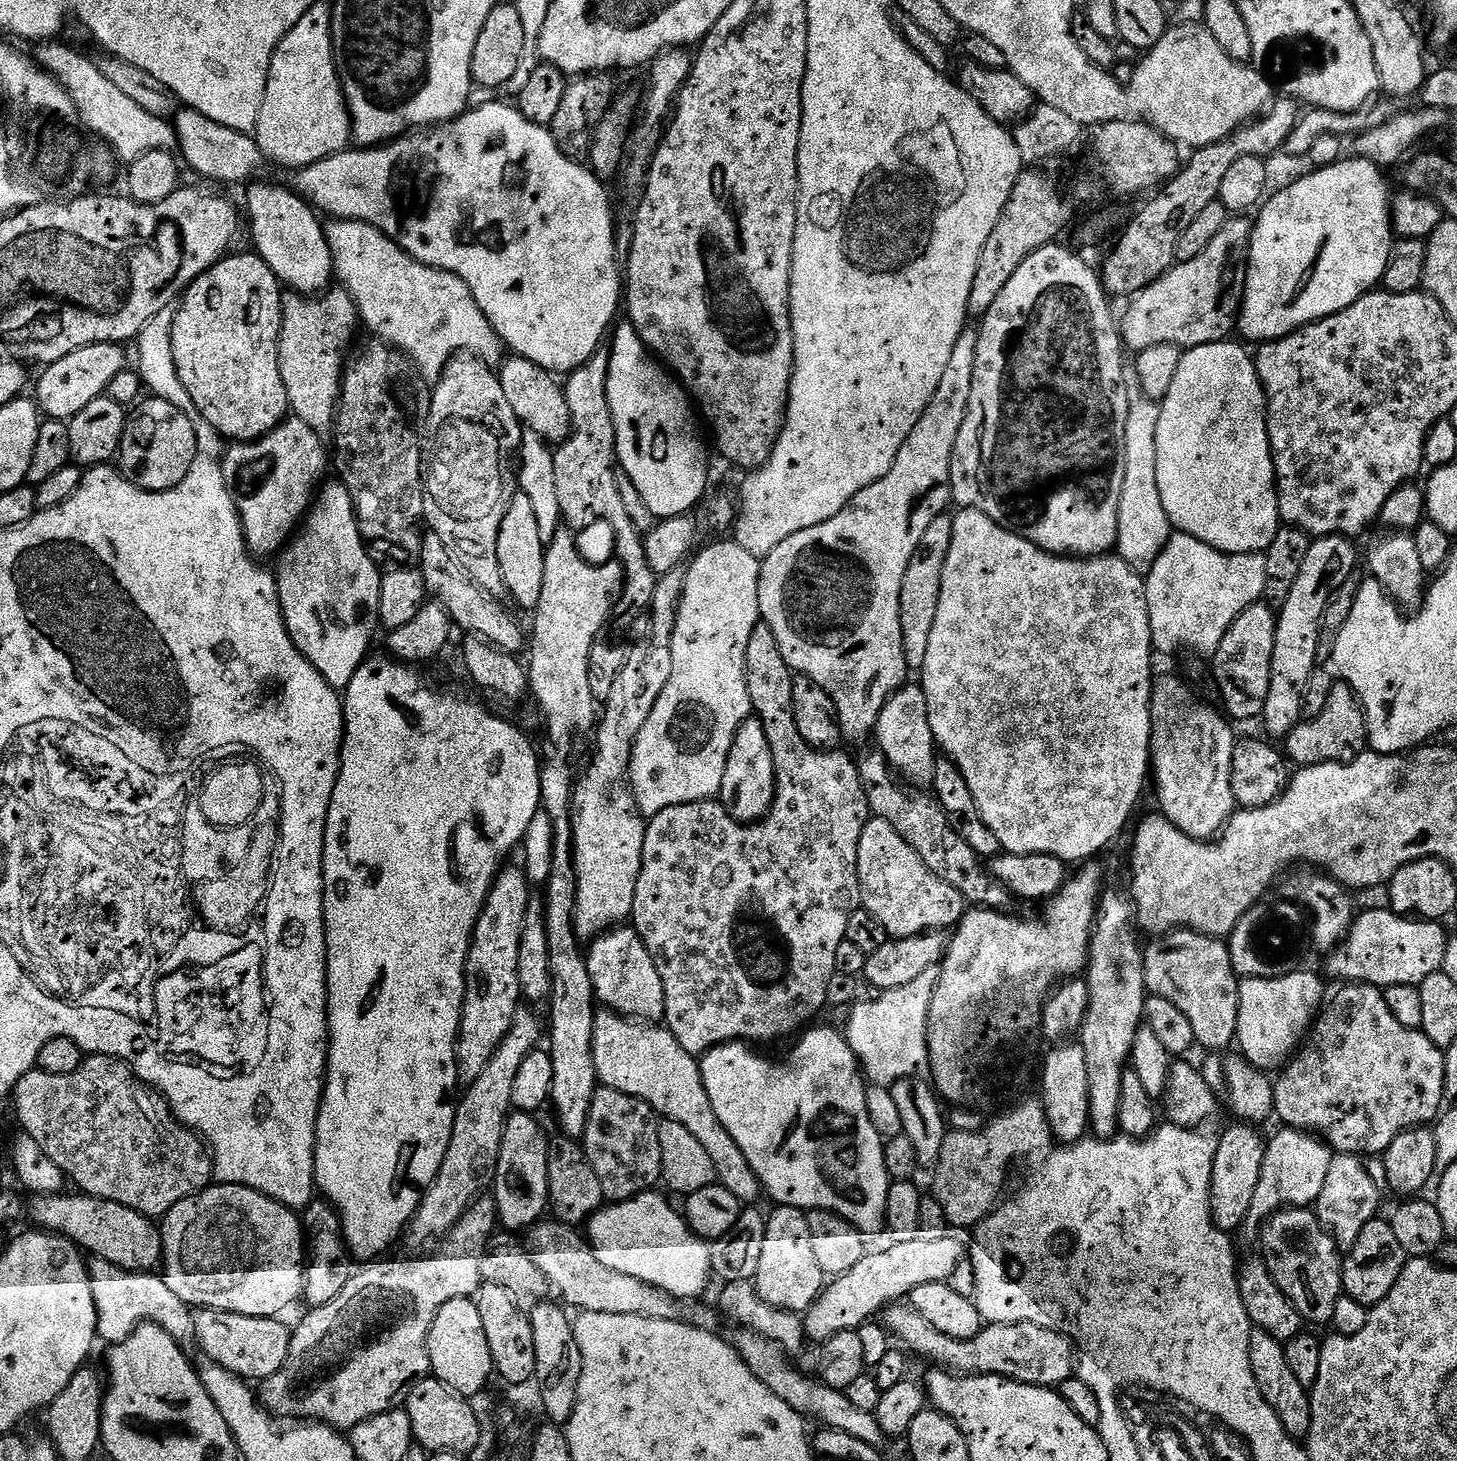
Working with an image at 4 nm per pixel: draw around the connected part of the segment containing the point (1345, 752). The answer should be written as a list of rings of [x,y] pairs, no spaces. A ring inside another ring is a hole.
[[[1343,682],[1333,683],[1330,698],[1326,698],[1326,707],[1322,714],[1318,714],[1318,718],[1305,719],[1297,724],[1294,738],[1289,739],[1287,744],[1287,759],[1293,765],[1296,763],[1296,766],[1348,764],[1351,760],[1357,760],[1368,748],[1368,731],[1364,708],[1360,705],[1360,699],[1356,697],[1353,688]]]

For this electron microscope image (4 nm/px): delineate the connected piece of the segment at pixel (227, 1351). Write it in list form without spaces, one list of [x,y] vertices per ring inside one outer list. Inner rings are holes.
[[[213,1308],[197,1311],[195,1343],[200,1343],[207,1359],[232,1372],[245,1382],[269,1380],[288,1360],[292,1328],[283,1324],[283,1319],[267,1316],[243,1316],[233,1312],[219,1312]]]

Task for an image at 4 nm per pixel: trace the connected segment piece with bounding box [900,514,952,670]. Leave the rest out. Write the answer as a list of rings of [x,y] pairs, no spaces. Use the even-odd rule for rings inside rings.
[[[945,514],[934,518],[922,534],[922,542],[918,542],[918,550],[914,550],[914,558],[910,558],[910,566],[906,566],[906,578],[902,582],[900,595],[900,617],[902,618],[902,642],[906,650],[906,662],[909,669],[923,669],[926,662],[926,649],[930,647],[930,630],[934,630],[934,614],[938,614],[938,598],[942,590],[942,570],[946,566],[946,554],[950,552],[950,538],[952,537],[952,516]]]

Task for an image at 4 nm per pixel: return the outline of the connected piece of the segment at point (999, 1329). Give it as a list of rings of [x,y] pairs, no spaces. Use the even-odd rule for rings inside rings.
[[[904,1302],[885,1308],[882,1320],[889,1333],[895,1339],[897,1336],[901,1340],[899,1343],[913,1357],[921,1356],[937,1369],[961,1376],[1004,1376],[1007,1380],[1030,1386],[1059,1389],[1062,1382],[1073,1379],[1078,1368],[1076,1345],[1061,1332],[1034,1326],[1034,1322],[988,1324],[981,1327],[974,1338],[955,1340],[950,1334],[942,1334],[942,1330],[930,1326],[928,1319],[922,1318],[916,1308]]]

